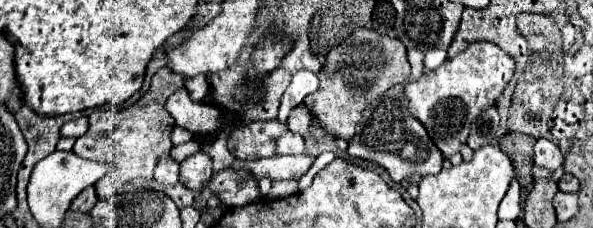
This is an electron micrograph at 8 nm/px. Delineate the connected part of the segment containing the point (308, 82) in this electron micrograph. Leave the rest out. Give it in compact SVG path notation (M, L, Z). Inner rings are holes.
M302 70L300 74L294 74L290 86L282 94L282 104L280 104L280 116L278 118L288 118L290 110L296 108L298 104L304 102L304 98L312 92L318 90L318 76L314 72Z

